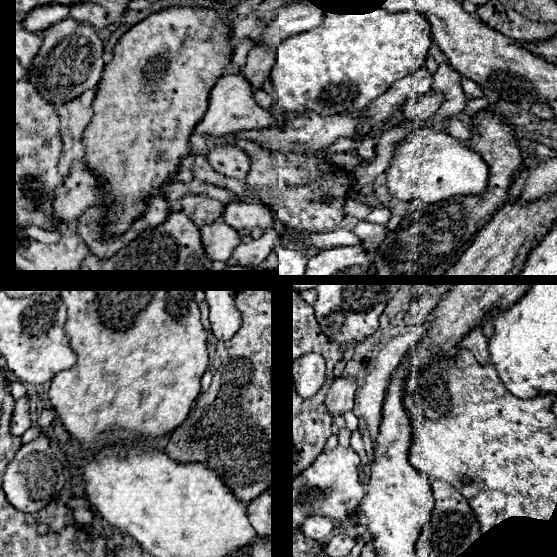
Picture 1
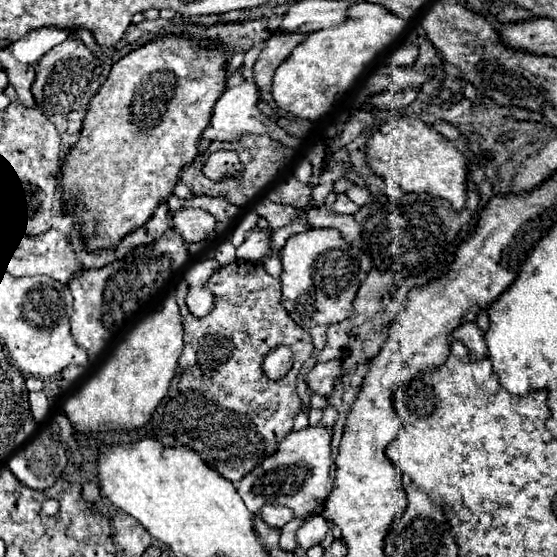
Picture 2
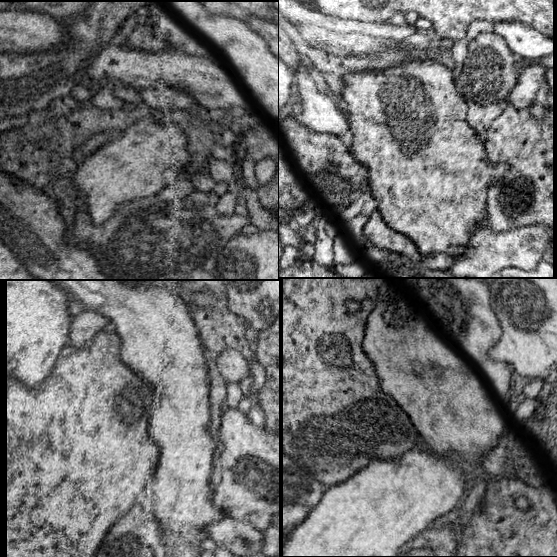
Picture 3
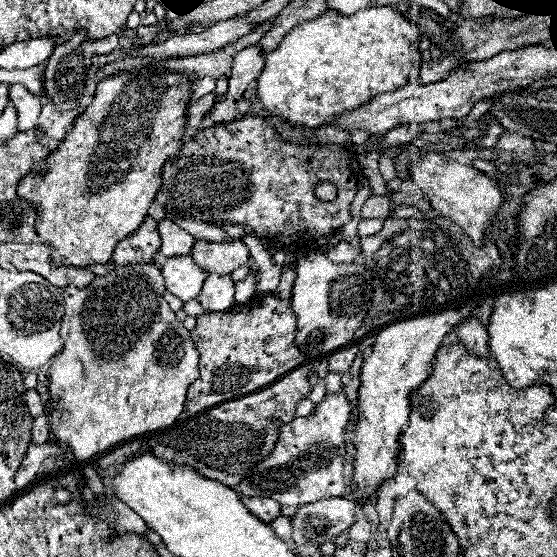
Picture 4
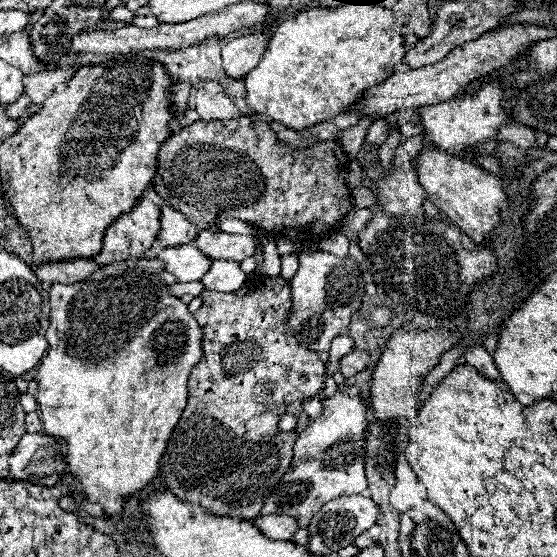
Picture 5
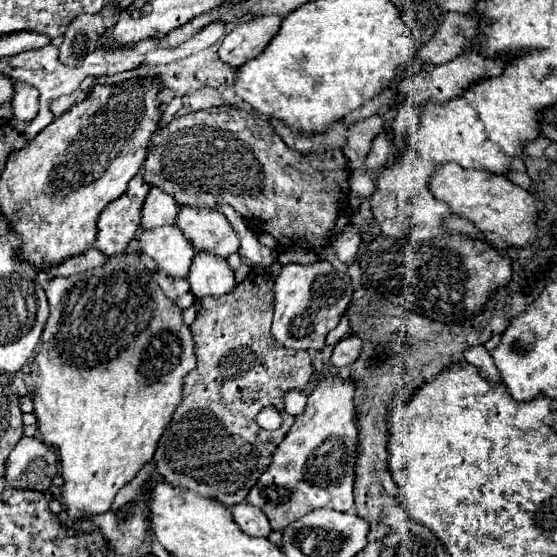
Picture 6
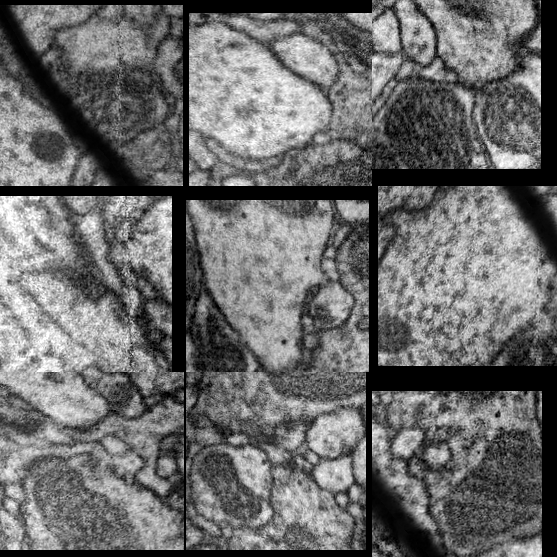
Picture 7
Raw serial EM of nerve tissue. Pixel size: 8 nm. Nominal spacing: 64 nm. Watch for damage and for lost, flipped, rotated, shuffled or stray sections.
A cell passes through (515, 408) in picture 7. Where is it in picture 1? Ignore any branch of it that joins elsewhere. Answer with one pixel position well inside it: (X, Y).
(234, 420)

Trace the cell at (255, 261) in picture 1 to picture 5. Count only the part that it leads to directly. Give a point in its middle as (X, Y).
(223, 278)

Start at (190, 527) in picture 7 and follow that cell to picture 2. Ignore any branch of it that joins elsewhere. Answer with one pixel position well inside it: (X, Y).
(320, 381)

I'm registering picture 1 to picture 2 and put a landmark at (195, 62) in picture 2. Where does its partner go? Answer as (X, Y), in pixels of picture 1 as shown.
(190, 44)

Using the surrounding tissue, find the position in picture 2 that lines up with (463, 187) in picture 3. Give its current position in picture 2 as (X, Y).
(74, 188)

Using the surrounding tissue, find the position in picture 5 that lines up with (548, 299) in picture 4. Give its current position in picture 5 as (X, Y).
(552, 324)

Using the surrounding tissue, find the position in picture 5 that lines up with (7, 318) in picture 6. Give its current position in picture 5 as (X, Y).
(8, 326)

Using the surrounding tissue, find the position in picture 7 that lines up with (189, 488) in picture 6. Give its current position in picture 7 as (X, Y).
(512, 534)

